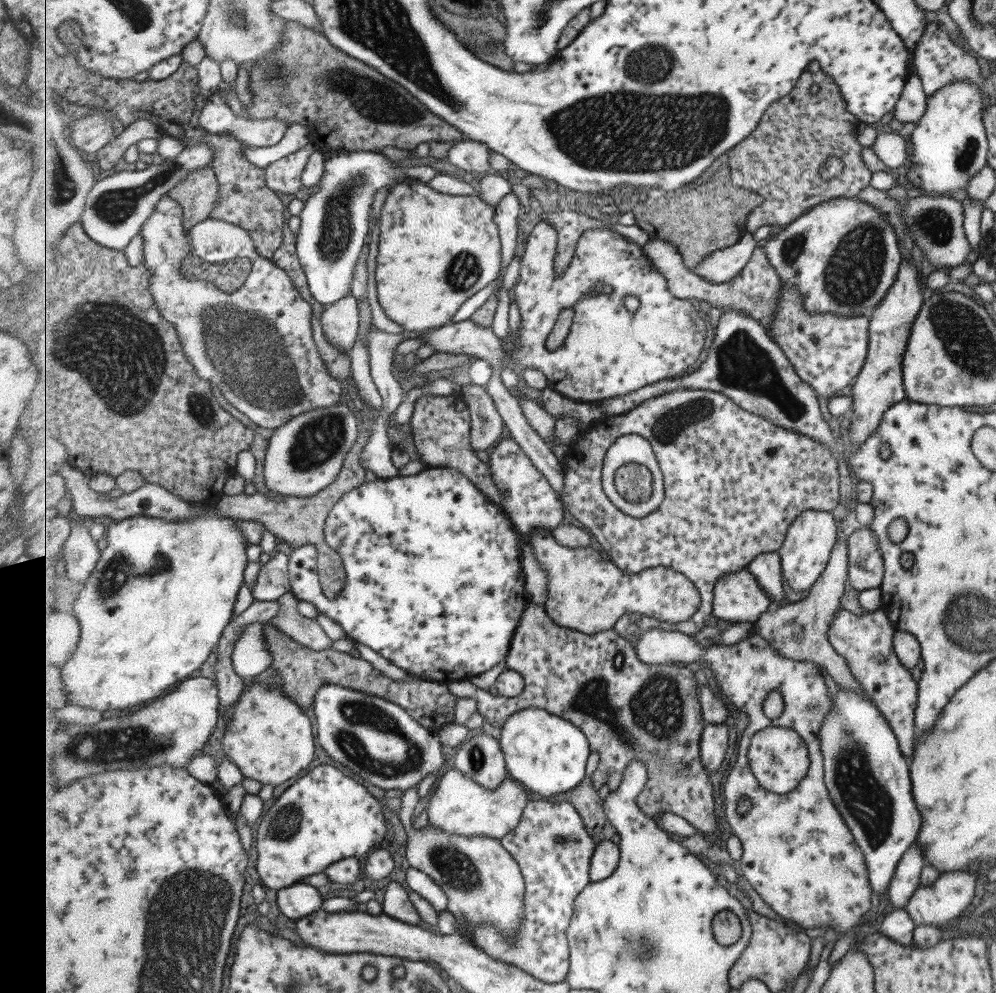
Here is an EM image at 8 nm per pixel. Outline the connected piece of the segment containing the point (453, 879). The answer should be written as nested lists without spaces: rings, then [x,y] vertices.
[[[430,822],[421,831],[407,827],[409,841],[406,856],[410,866],[429,875],[446,892],[448,911],[457,921],[473,921],[476,924],[489,924],[496,927],[502,936],[516,936],[522,928],[526,906],[526,878],[514,855],[503,846],[501,839],[490,836],[464,836],[464,834],[449,834],[442,828],[434,828]]]

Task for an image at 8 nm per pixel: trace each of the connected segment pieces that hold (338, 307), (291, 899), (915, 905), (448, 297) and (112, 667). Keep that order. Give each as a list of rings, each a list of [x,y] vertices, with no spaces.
[[[351,293],[347,298],[331,304],[323,312],[322,325],[330,341],[344,353],[353,350],[353,344],[359,334],[359,304]]]
[[[299,882],[277,892],[278,908],[290,921],[297,921],[314,914],[323,909],[323,903],[324,900],[317,887],[305,882]]]
[[[965,871],[940,873],[929,886],[919,886],[911,894],[903,910],[914,925],[930,924],[938,928],[947,926],[951,920],[959,917],[973,898],[975,875]]]
[[[399,182],[394,188],[389,190],[388,197],[384,201],[384,207],[381,209],[380,216],[380,231],[381,238],[378,242],[378,255],[376,256],[376,269],[374,270],[375,280],[378,291],[378,302],[380,307],[385,312],[386,316],[393,322],[396,322],[403,329],[417,330],[431,330],[441,328],[453,322],[455,314],[462,309],[463,304],[471,298],[479,290],[487,288],[502,272],[502,238],[499,234],[499,226],[497,222],[498,208],[487,204],[479,193],[473,196],[456,196],[439,193],[437,190],[429,187],[428,184],[422,183],[419,186],[412,184],[405,184]]]
[[[209,502],[205,503],[206,511],[200,515],[187,517],[182,521],[168,521],[164,518],[135,516],[125,520],[117,521],[111,525],[105,537],[108,545],[102,551],[101,558],[95,567],[94,574],[90,576],[87,584],[76,587],[72,596],[69,597],[69,608],[79,619],[82,628],[81,641],[77,647],[77,653],[71,657],[69,662],[63,665],[63,678],[66,684],[67,702],[66,711],[70,705],[80,707],[89,707],[99,712],[105,710],[116,710],[123,714],[131,710],[133,706],[147,706],[157,698],[163,698],[167,694],[171,694],[172,690],[178,686],[180,682],[186,681],[186,676],[191,676],[193,672],[198,671],[204,662],[207,662],[209,654],[218,648],[222,634],[226,626],[235,612],[235,604],[237,604],[237,594],[239,590],[246,585],[246,568],[250,564],[248,557],[248,548],[250,542],[244,535],[243,529],[238,525],[238,519],[223,516],[219,508],[213,510],[209,507]]]

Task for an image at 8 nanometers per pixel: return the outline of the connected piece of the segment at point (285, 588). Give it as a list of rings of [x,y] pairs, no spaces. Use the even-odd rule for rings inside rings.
[[[274,552],[261,566],[259,578],[252,588],[253,601],[269,602],[280,599],[292,590],[289,570],[290,555]]]

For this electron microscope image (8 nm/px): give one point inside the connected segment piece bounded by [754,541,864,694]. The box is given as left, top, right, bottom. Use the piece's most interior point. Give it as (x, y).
(798, 630)

